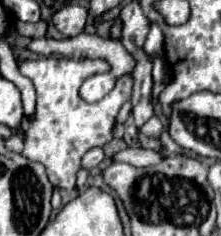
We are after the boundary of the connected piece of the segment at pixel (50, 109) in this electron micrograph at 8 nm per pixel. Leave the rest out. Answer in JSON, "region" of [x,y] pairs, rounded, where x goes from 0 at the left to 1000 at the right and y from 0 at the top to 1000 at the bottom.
{"region":[[[258,237],[195,242],[176,263],[95,263],[86,297],[140,331],[167,390],[163,475],[149,508],[100,500],[104,661],[186,686],[213,712],[213,746],[249,797],[330,805],[348,729],[367,720],[367,669],[430,619],[475,619],[511,593],[511,534],[529,475],[593,415],[602,322],[566,314],[529,331],[529,364],[466,424],[403,441],[367,424],[357,364],[385,331],[457,305],[493,305],[484,254],[330,254]]]}

